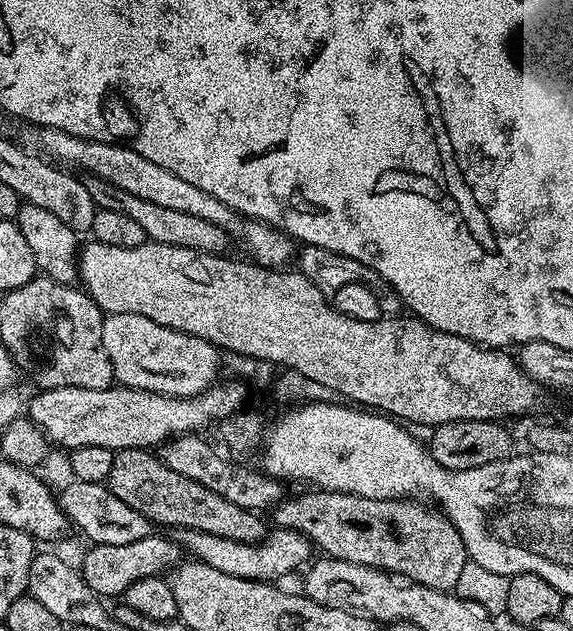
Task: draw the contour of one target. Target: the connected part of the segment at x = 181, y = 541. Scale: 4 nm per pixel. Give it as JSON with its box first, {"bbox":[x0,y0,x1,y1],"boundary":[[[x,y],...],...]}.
{"bbox":[172,528,312,581],"boundary":[[[173,528],[172,538],[179,547],[190,551],[197,562],[212,565],[212,569],[220,569],[220,573],[228,573],[228,577],[244,577],[245,579],[261,579],[278,581],[281,575],[290,575],[294,570],[305,568],[311,562],[312,544],[300,533],[271,530],[259,543],[244,541],[228,541],[228,537],[216,537],[216,533],[204,533],[196,529]]]}

